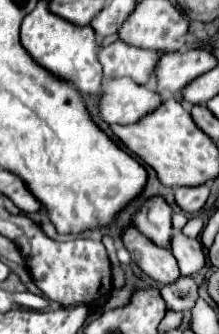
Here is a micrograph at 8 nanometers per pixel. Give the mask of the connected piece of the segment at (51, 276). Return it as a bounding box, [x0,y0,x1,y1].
[22,239,112,305]

